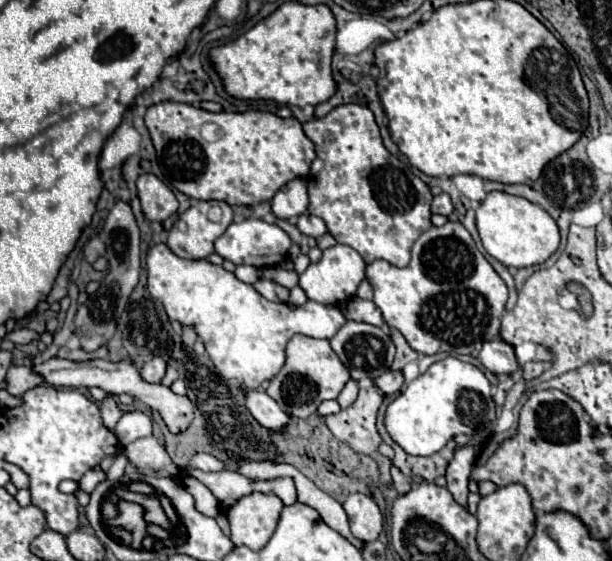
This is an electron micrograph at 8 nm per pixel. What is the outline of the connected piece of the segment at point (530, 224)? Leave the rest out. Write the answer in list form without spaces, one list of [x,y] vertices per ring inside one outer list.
[[[489,192],[477,210],[477,230],[485,250],[505,266],[525,268],[543,264],[559,248],[559,228],[555,220],[533,202],[505,192]]]

